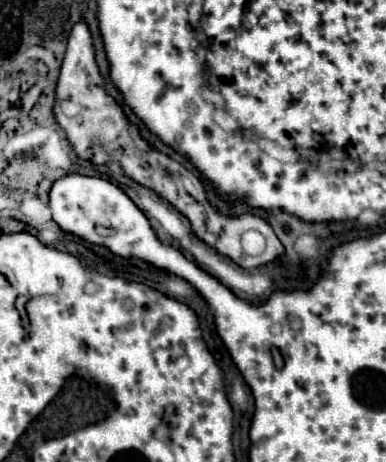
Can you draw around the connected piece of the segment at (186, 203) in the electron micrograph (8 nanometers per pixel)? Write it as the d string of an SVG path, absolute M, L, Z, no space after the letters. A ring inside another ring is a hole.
M79 20L67 42L65 60L61 66L59 82L57 82L57 102L55 102L55 116L59 126L65 130L69 142L73 144L75 152L83 160L91 160L95 164L103 164L107 160L117 160L123 166L123 172L133 178L135 182L155 190L159 196L169 200L181 214L185 214L193 226L193 232L207 242L209 246L217 248L221 254L229 256L241 268L257 268L261 264L273 262L277 256L283 254L283 246L275 236L273 228L257 214L245 212L241 216L221 214L217 208L211 206L205 194L205 186L199 176L187 170L177 160L169 158L167 154L155 150L139 132L135 124L123 114L123 108L107 94L103 86L103 76L95 62L95 48L89 26L85 20ZM247 230L257 230L267 238L267 248L261 256L247 256L241 248L241 236Z

